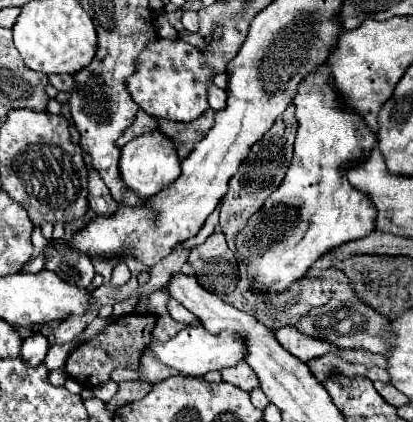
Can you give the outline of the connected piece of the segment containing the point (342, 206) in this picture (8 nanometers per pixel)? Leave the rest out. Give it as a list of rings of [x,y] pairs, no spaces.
[[[327,63],[323,67],[317,67],[301,81],[293,103],[297,107],[295,117],[299,121],[299,129],[289,171],[275,195],[265,201],[265,205],[249,219],[247,227],[237,237],[237,245],[249,245],[249,249],[257,251],[257,255],[251,255],[249,261],[255,261],[251,265],[257,271],[253,287],[259,291],[285,291],[291,283],[301,279],[321,255],[343,243],[363,239],[375,229],[375,205],[365,193],[349,183],[345,171],[369,155],[369,151],[375,147],[377,137],[365,125],[365,121],[357,117],[357,113],[349,113],[349,109],[343,109],[345,105],[341,105],[339,93],[333,89]]]

